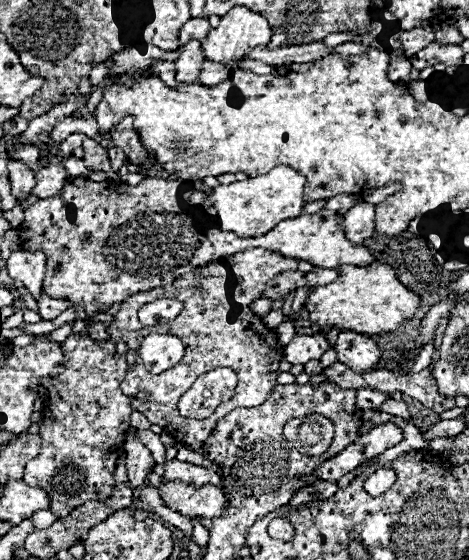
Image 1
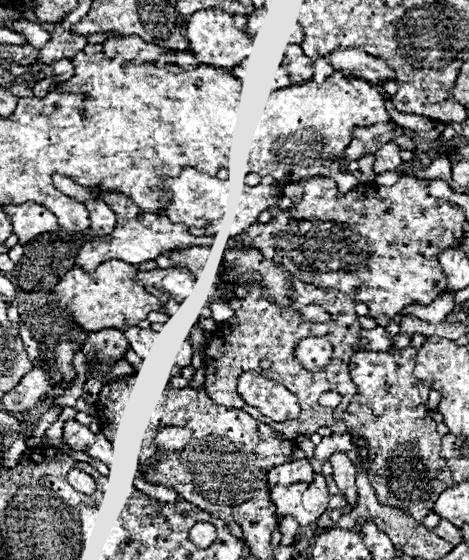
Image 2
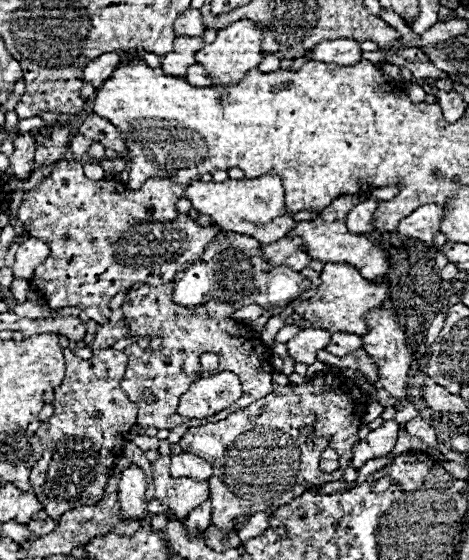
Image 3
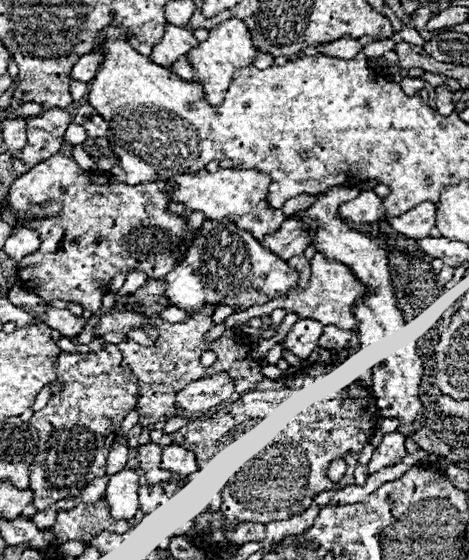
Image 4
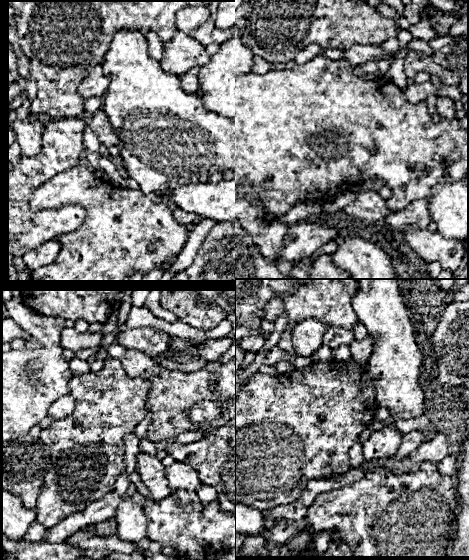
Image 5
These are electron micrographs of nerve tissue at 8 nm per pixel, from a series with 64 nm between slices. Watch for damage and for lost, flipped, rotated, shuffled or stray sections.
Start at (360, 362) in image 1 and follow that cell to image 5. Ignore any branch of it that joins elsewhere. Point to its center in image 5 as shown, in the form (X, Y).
(335, 337)

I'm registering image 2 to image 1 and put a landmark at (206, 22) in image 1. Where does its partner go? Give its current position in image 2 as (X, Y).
(247, 18)

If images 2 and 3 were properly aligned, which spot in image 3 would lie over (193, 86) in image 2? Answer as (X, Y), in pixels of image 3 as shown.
(261, 90)

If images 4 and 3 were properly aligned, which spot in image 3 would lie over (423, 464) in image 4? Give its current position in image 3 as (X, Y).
(415, 455)

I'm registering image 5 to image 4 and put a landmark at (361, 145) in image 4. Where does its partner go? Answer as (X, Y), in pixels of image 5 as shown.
(364, 149)

